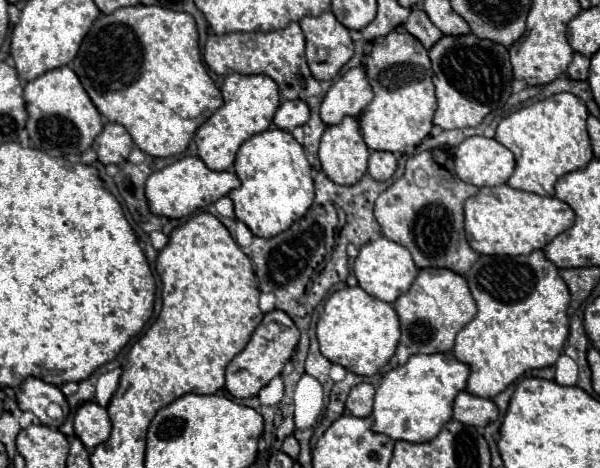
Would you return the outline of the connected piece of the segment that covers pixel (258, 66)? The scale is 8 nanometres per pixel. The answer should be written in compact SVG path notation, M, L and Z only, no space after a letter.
M297 22L275 32L233 32L223 36L213 34L205 44L203 60L219 76L229 76L233 72L245 76L265 74L275 80L279 94L285 100L297 100L305 88L307 78L311 76L305 60L305 36Z

